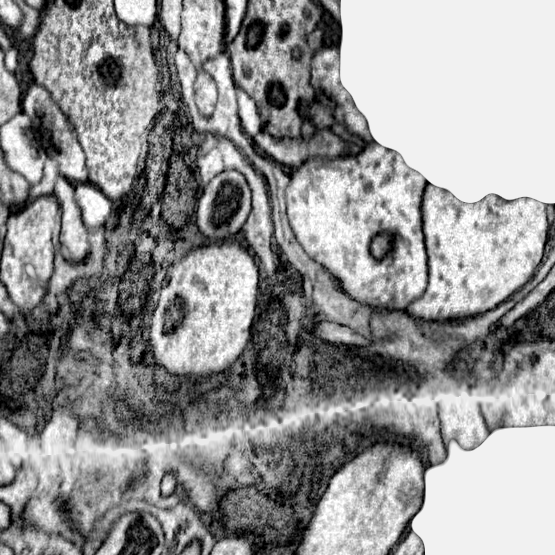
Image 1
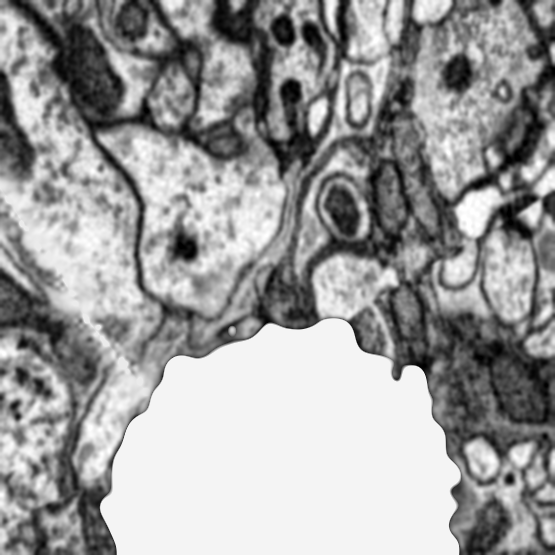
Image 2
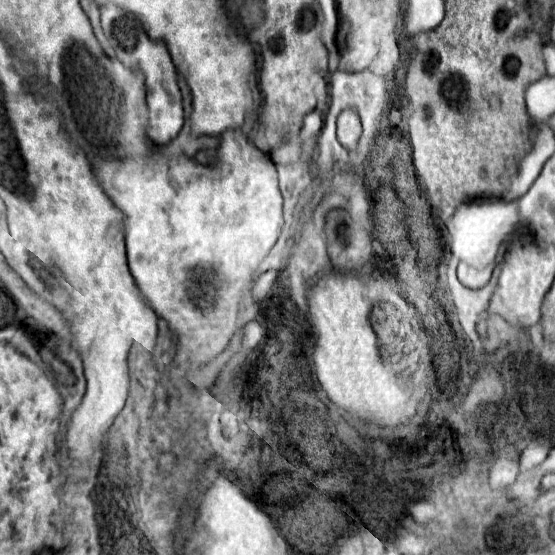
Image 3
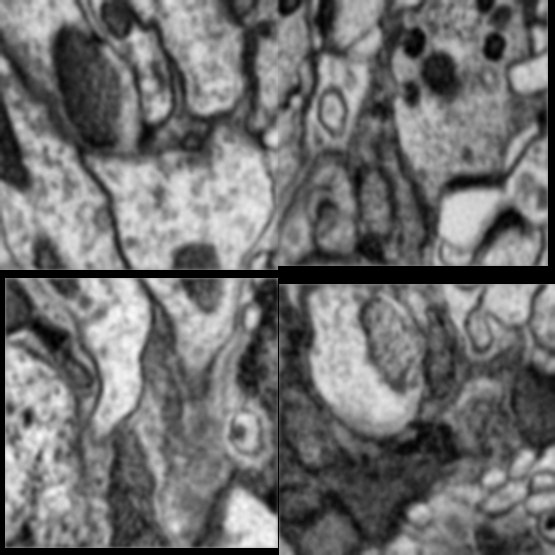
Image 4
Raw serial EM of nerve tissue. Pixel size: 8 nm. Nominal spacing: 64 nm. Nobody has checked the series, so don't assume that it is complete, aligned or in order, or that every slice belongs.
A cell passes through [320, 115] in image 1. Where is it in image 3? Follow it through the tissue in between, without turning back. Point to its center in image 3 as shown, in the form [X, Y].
[193, 233]

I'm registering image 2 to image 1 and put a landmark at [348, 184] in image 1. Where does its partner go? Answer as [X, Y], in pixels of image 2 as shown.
[216, 183]

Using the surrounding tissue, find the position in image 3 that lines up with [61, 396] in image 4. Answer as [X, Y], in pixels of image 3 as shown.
[47, 395]

